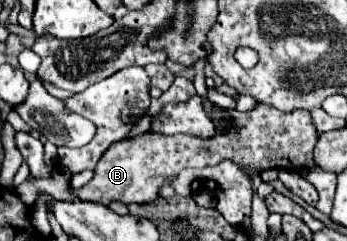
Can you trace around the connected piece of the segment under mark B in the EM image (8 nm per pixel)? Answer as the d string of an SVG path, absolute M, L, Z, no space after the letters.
M258 104L250 112L228 110L232 114L232 130L228 134L216 134L212 140L200 140L184 134L164 136L156 132L138 134L132 140L120 140L112 144L104 158L94 168L94 178L78 190L78 198L84 202L98 202L108 206L118 200L122 204L146 204L158 196L160 186L170 184L170 180L184 168L206 168L230 158L238 166L250 172L262 172L268 168L286 168L300 172L312 166L312 150L316 144L316 130L306 110L280 112L268 104Z

